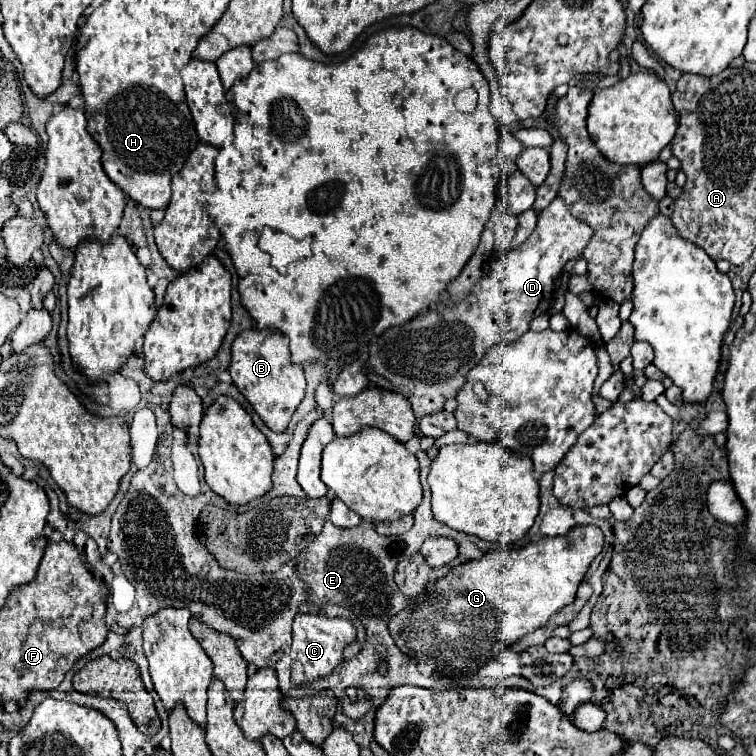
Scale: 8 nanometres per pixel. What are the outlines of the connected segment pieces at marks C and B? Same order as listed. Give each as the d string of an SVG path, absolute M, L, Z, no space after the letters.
M298 614L294 620L292 634L292 682L306 684L320 676L330 674L342 662L344 646L352 644L356 638L356 628L346 618L328 618L314 614Z
M248 328L240 332L232 344L230 374L236 388L246 396L258 416L270 430L284 432L288 422L304 398L306 378L300 364L292 364L288 350L288 336L272 328Z

